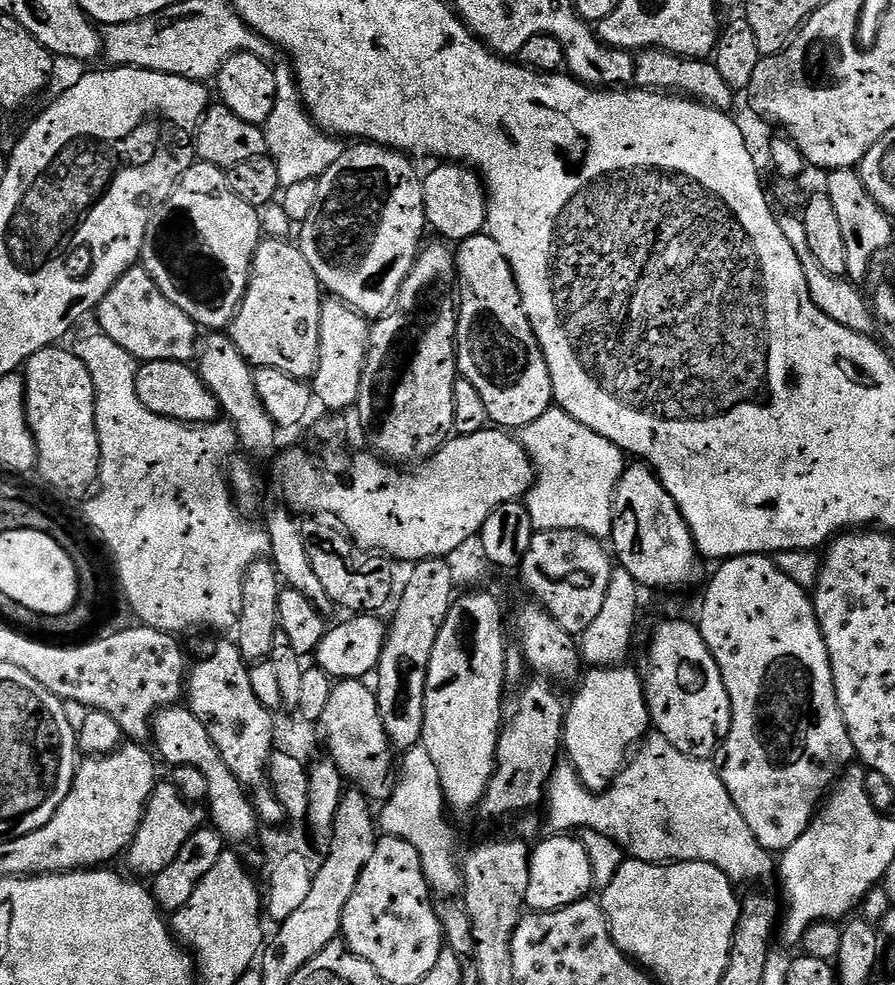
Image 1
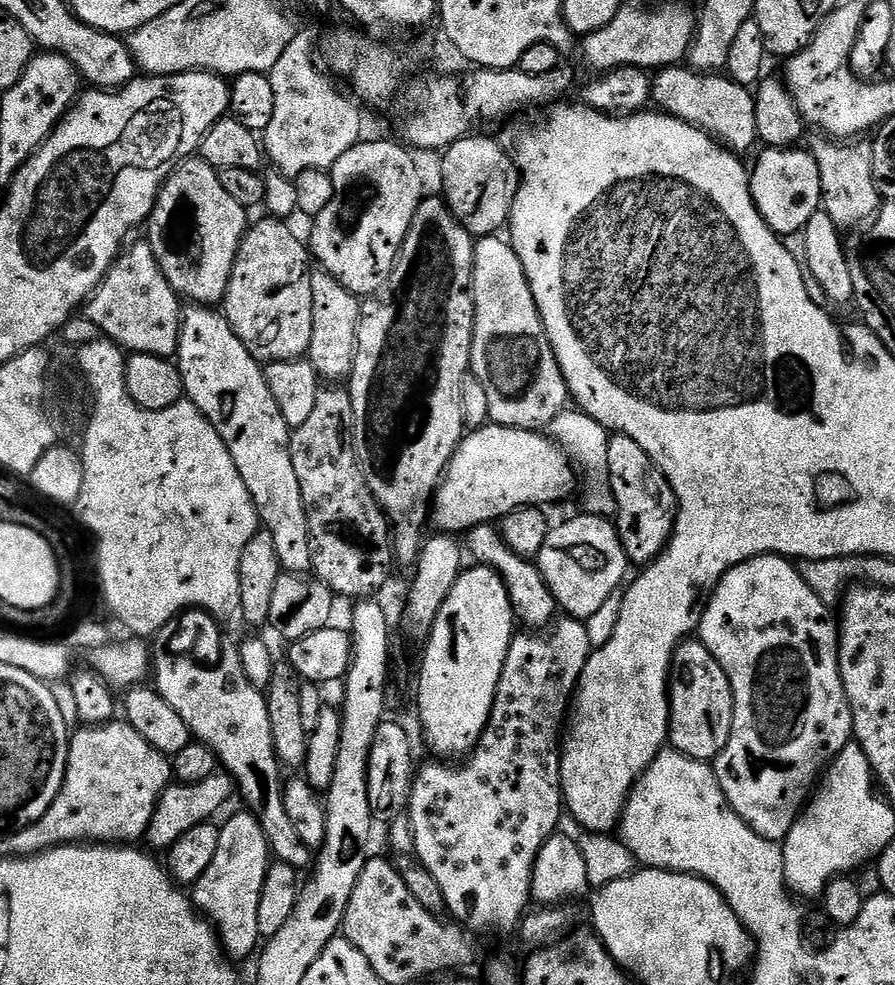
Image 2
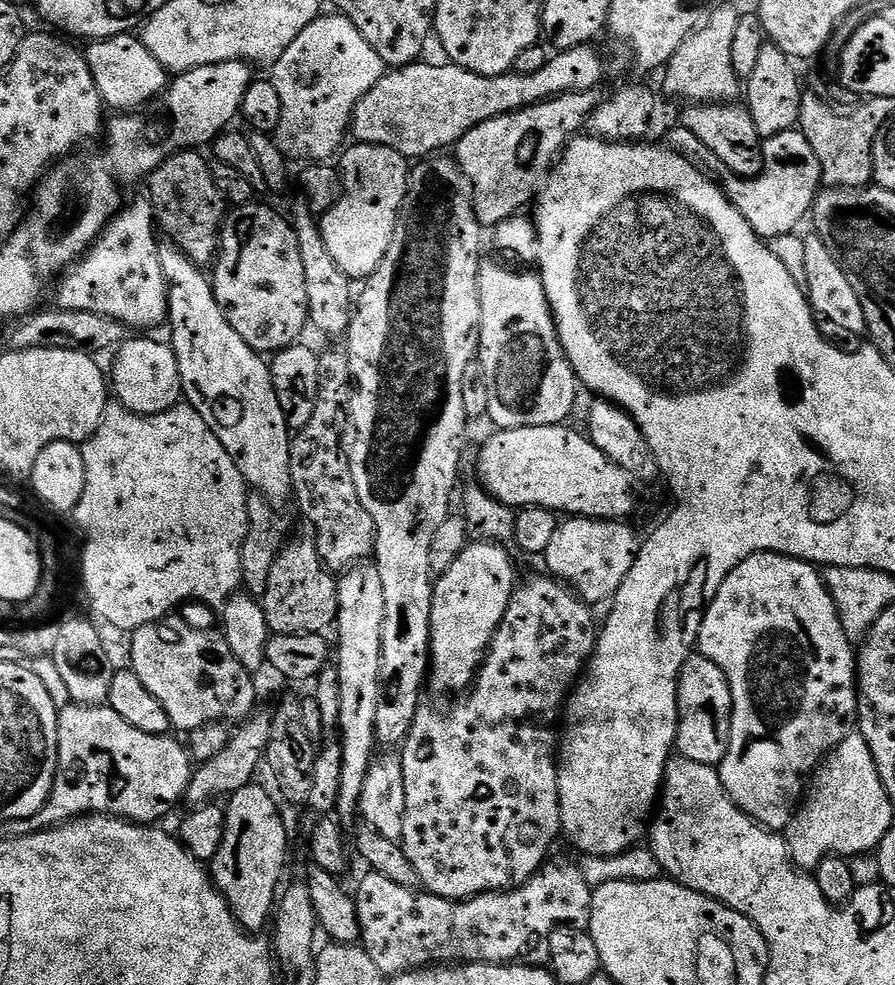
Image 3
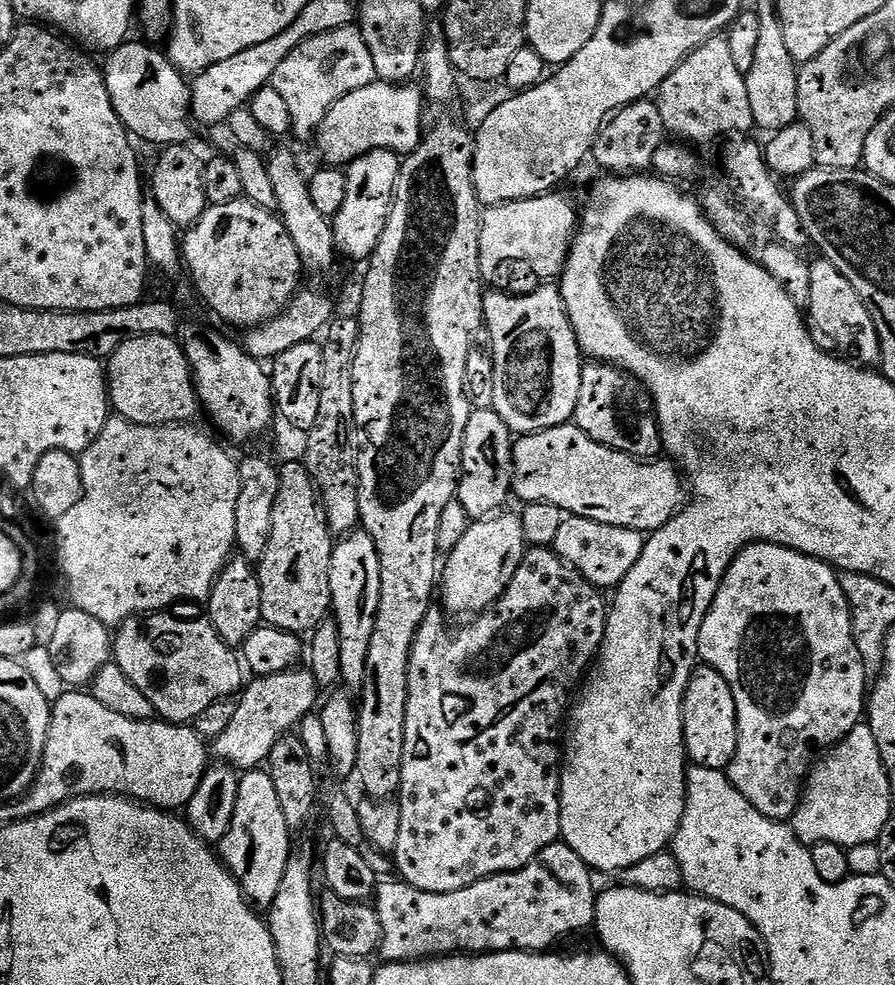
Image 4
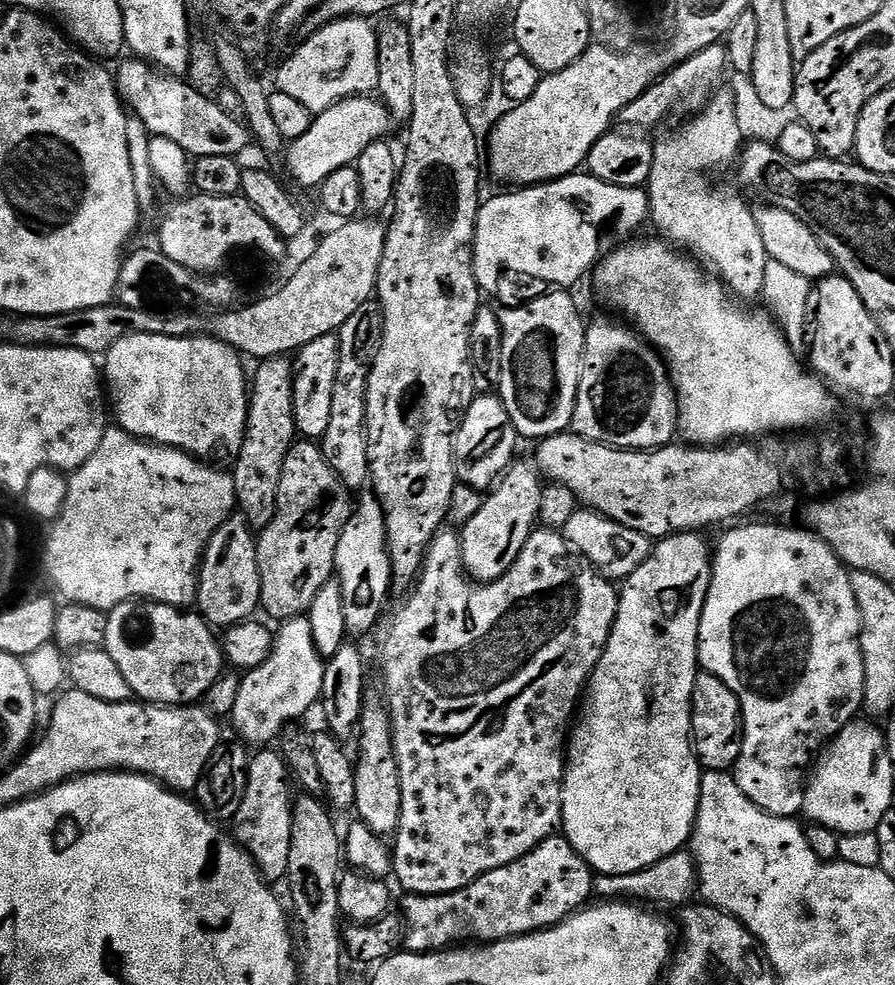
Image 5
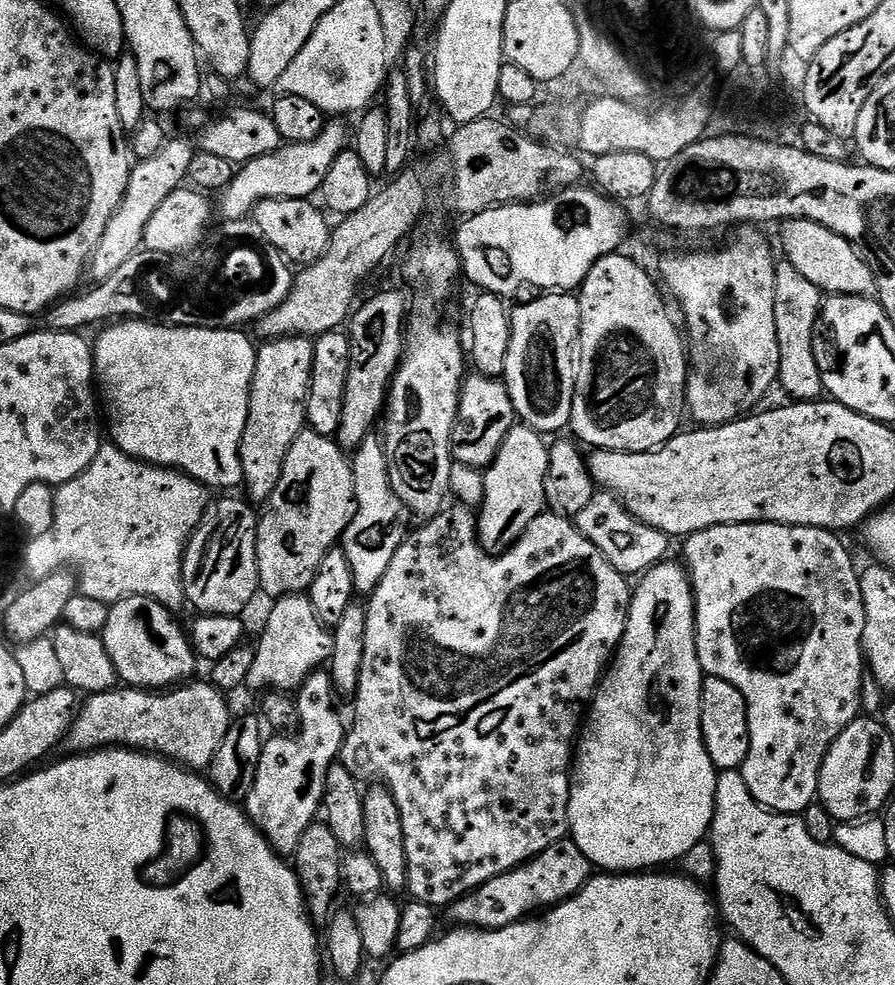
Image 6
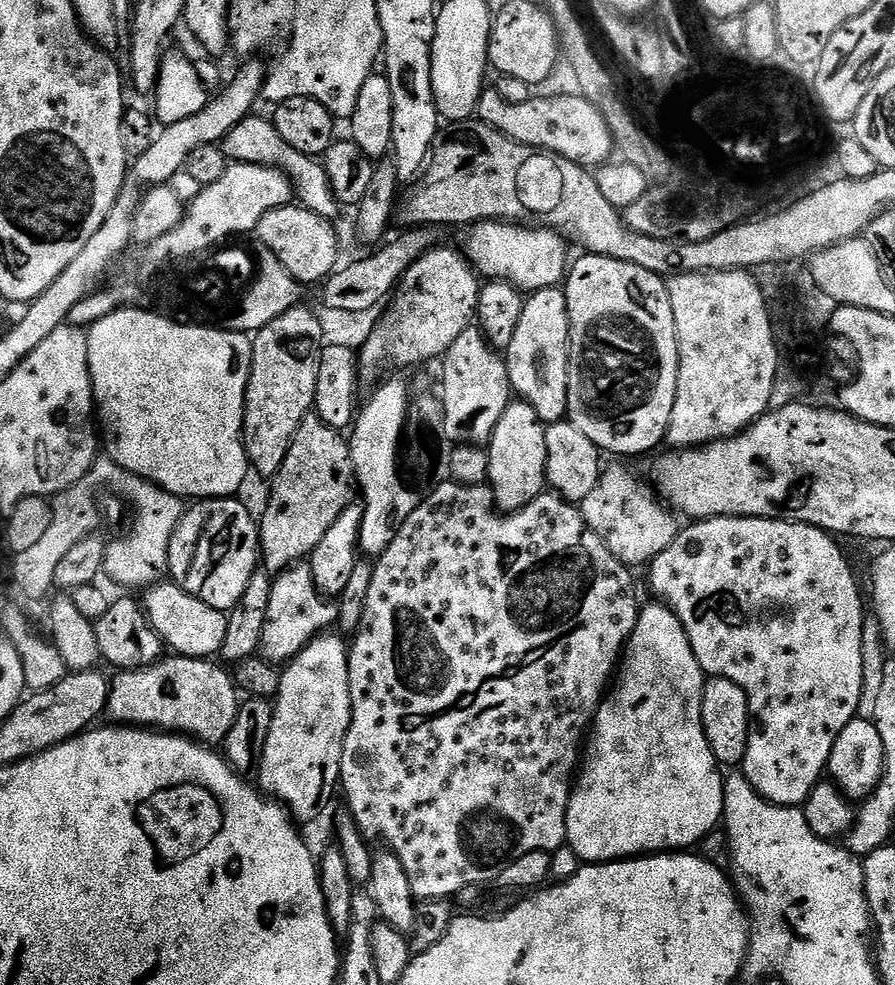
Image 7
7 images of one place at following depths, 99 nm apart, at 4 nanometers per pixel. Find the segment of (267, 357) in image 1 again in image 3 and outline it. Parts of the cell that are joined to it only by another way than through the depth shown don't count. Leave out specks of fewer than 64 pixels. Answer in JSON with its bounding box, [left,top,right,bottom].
[210,202,309,354]

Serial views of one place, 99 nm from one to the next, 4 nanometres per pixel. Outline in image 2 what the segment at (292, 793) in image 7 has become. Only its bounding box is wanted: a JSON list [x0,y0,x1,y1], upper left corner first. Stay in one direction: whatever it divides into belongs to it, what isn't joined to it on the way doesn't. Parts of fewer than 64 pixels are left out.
[190,812,270,961]

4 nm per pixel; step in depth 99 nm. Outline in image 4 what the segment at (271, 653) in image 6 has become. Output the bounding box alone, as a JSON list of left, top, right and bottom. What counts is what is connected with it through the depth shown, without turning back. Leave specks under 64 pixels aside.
[210,670,317,770]

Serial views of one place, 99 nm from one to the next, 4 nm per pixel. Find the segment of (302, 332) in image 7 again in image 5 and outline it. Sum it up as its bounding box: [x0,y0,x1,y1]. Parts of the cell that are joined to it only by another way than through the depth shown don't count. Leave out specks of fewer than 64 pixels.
[230,356,298,530]

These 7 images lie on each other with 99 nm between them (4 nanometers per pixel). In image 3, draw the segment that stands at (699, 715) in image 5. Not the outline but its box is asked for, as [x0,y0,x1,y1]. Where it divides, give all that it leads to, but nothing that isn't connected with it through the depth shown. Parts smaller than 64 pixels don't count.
[675,654,732,766]

